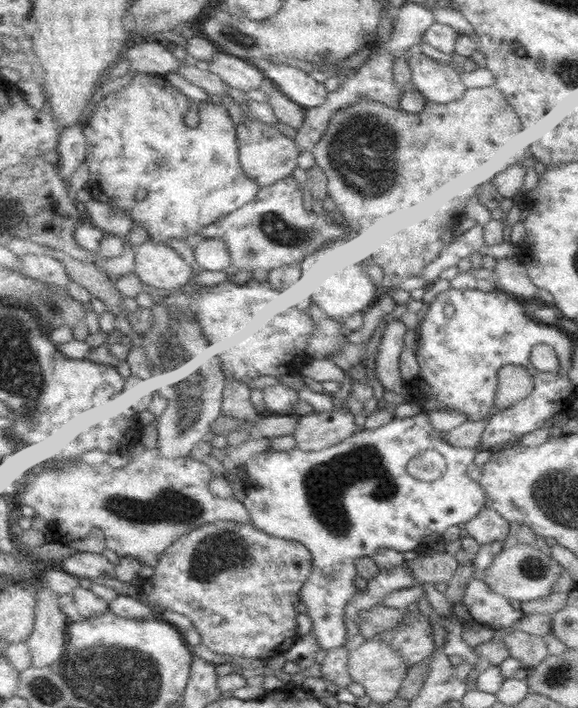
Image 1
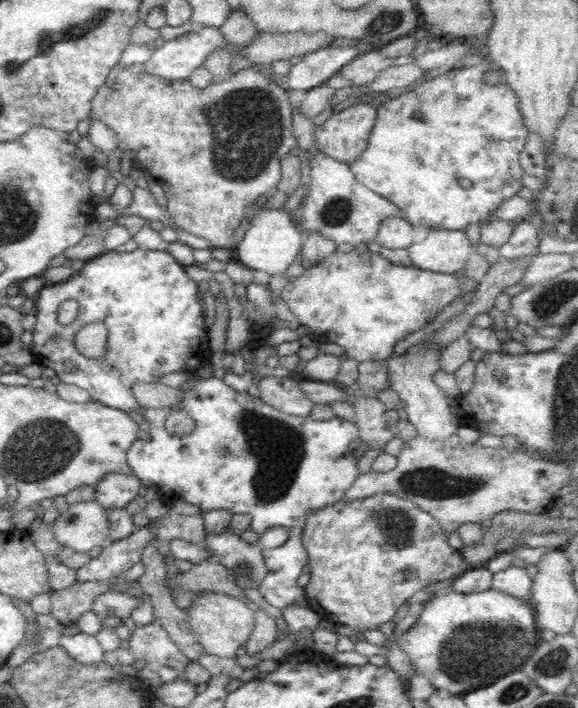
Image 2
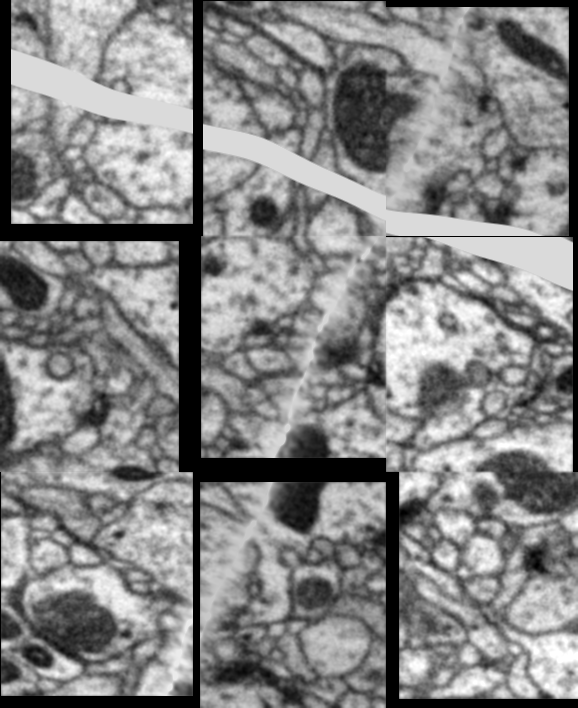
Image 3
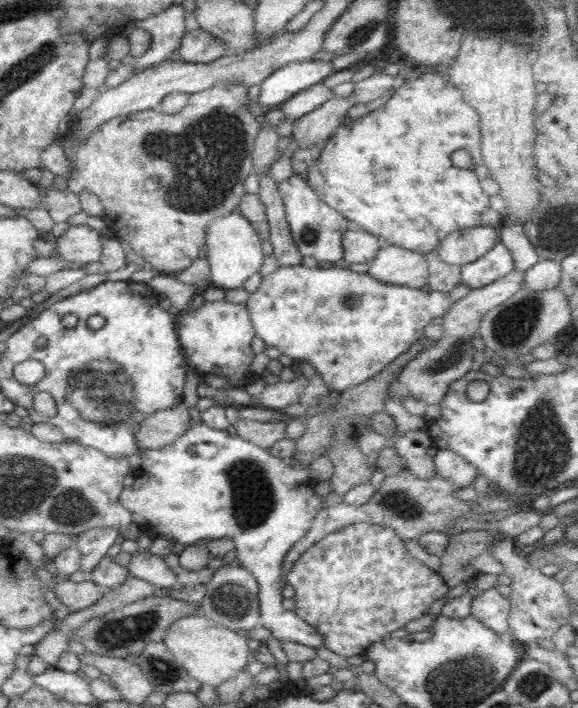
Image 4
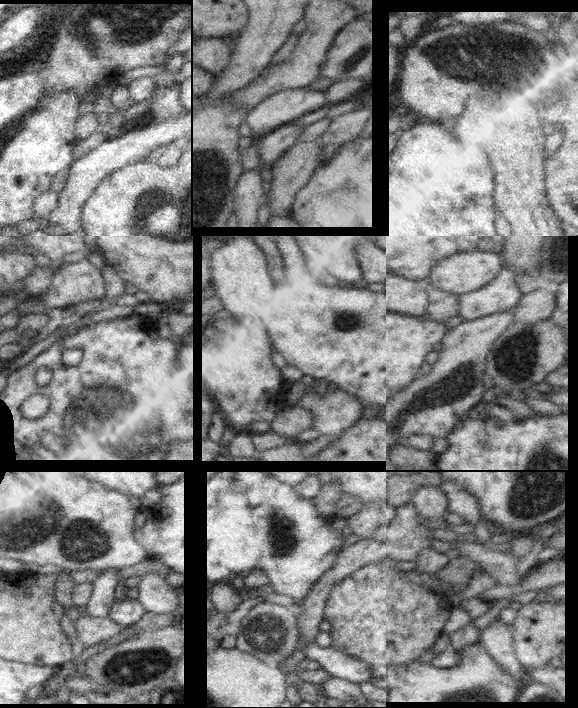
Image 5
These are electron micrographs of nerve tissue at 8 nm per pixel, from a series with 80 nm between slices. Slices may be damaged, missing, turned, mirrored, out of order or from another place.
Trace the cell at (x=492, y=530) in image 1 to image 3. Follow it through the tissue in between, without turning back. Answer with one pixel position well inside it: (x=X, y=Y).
(x=458, y=527)

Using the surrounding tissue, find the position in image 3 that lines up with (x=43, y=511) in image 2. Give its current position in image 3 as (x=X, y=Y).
(x=526, y=543)

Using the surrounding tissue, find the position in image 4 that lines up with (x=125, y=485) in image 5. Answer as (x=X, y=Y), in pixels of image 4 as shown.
(x=117, y=451)

